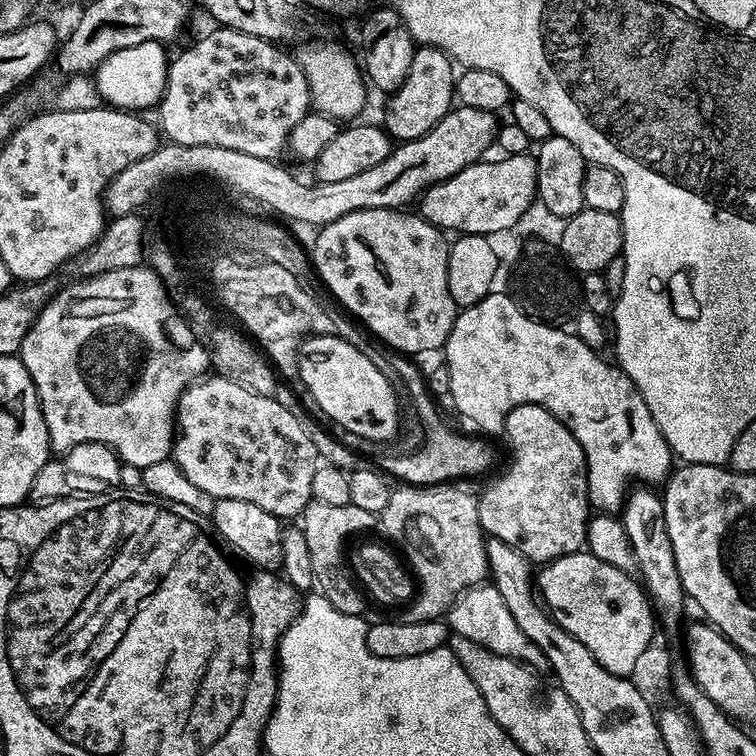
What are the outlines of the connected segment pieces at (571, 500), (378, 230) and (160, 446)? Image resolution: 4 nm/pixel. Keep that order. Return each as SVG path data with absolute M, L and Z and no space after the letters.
M523 404L514 410L510 410L510 414L504 419L503 435L508 436L508 444L516 451L516 457L512 460L512 465L489 486L483 493L479 493L479 510L478 518L485 533L491 539L501 540L510 546L514 546L514 550L521 552L526 559L532 561L533 565L543 566L552 560L558 559L560 556L569 556L571 552L579 552L585 547L588 538L588 521L590 519L590 505L588 502L588 464L584 461L584 451L582 446L578 446L578 438L574 438L574 434L570 434L570 430L558 418L554 418L554 414L547 412L542 406L537 404Z
M388 208L348 213L315 233L312 260L325 286L368 332L396 348L392 350L400 354L439 353L458 315L448 281L450 244L444 241L441 229L408 212Z
M137 266L135 268L119 268L103 272L97 276L80 278L77 284L68 284L59 289L52 299L36 316L36 321L30 326L26 338L22 338L22 346L18 353L21 362L26 366L30 378L36 387L40 399L42 418L46 422L48 438L53 449L60 454L66 454L79 444L98 442L112 449L125 465L136 470L143 470L146 466L154 466L154 462L162 462L172 455L174 443L174 421L176 418L176 403L180 395L190 383L188 377L188 363L192 360L192 328L176 313L172 300L168 297L165 281L161 280L151 267Z

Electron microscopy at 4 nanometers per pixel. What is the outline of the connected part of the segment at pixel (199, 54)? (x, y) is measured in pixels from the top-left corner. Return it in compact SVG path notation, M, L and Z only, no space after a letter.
M223 26L213 27L213 32L196 40L185 52L171 57L168 65L168 81L164 97L158 105L158 128L169 141L182 146L226 146L226 150L238 150L254 158L275 161L276 155L288 147L288 139L310 111L312 95L306 82L306 74L300 69L295 55L287 56L285 49L271 40L263 40L254 34L242 34Z

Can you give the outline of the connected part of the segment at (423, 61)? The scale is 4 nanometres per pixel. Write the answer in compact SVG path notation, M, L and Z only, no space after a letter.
M417 47L414 62L410 62L410 74L406 74L406 82L402 82L398 91L387 97L388 109L382 119L384 131L396 142L422 138L422 134L429 132L447 112L452 111L457 75L453 57L445 54L441 48Z

